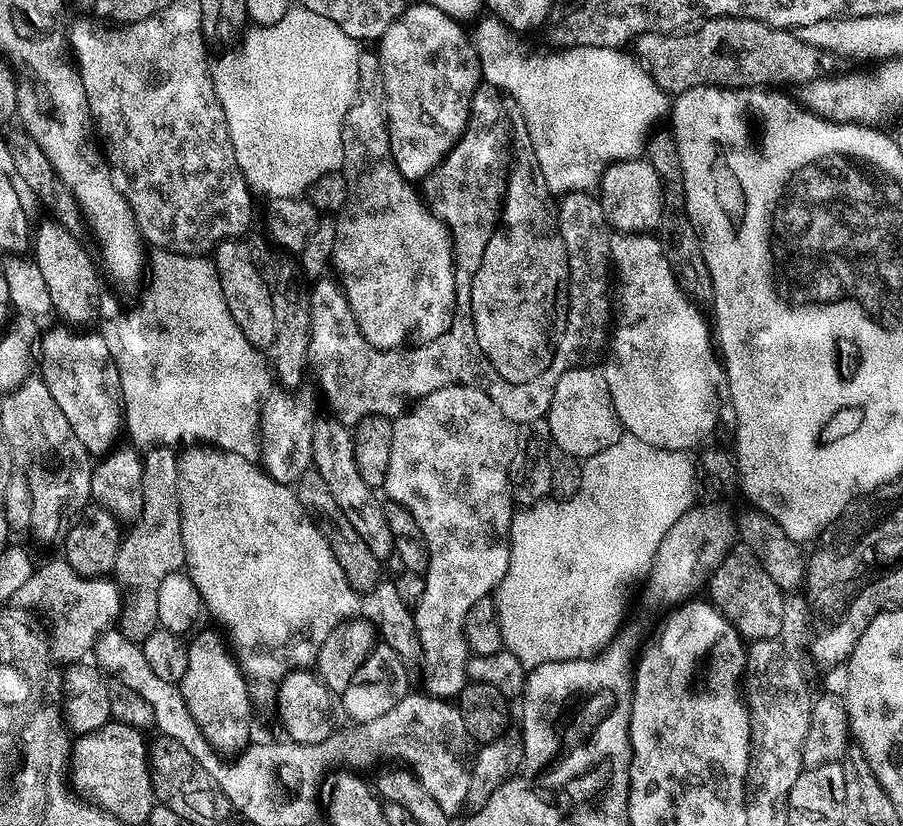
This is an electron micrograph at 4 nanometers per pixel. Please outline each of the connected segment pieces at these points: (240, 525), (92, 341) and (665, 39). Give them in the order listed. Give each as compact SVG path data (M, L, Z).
M204 450L208 452L188 452L183 453L180 456L180 521L182 522L182 546L184 547L184 562L186 565L186 575L192 584L196 587L196 592L199 594L203 600L203 607L207 609L208 612L212 611L216 614L217 618L221 620L222 623L228 628L238 662L243 668L243 671L247 673L253 681L256 680L272 680L271 682L279 681L281 676L284 676L287 672L295 671L297 668L308 668L309 666L315 665L316 655L318 650L322 646L322 642L326 642L326 638L330 638L330 634L339 624L343 624L355 617L357 613L361 611L362 608L362 596L361 593L357 592L355 588L352 587L350 581L346 578L346 574L342 570L342 566L338 566L338 558L334 554L334 550L330 546L330 542L326 537L320 532L320 528L316 525L315 520L309 516L306 509L302 506L302 502L296 496L295 487L278 482L273 476L269 476L267 472L264 471L263 467L259 463L253 462L251 459L246 459L242 456L231 453L215 452L212 450Z
M64 326L64 372L56 372L56 396L54 402L62 414L74 426L74 434L78 434L78 442L86 446L86 450L93 454L103 454L112 451L117 443L116 431L122 428L122 405L120 386L122 377L114 365L108 364L114 359L113 353L107 352L104 348L105 337L96 330L73 330Z
M709 16L687 30L647 32L636 37L635 48L639 63L652 81L669 94L679 94L691 88L812 86L821 78L843 73L846 66L845 61L834 53L802 42L795 31L737 16Z

